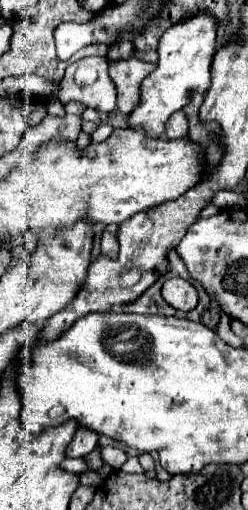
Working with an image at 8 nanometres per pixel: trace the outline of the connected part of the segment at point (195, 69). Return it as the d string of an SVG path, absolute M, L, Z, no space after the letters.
M196 16L192 20L170 26L158 44L158 66L148 80L140 84L140 102L128 114L128 128L142 130L148 138L162 138L164 124L176 110L182 110L194 92L204 94L210 86L210 66L216 52L216 22L210 16Z

